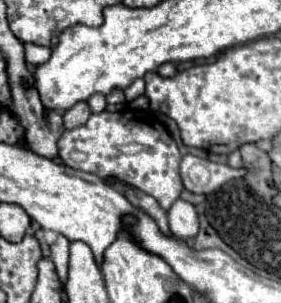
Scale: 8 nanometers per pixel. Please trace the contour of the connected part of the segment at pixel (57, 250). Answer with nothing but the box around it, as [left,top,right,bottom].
[50,236,70,286]

